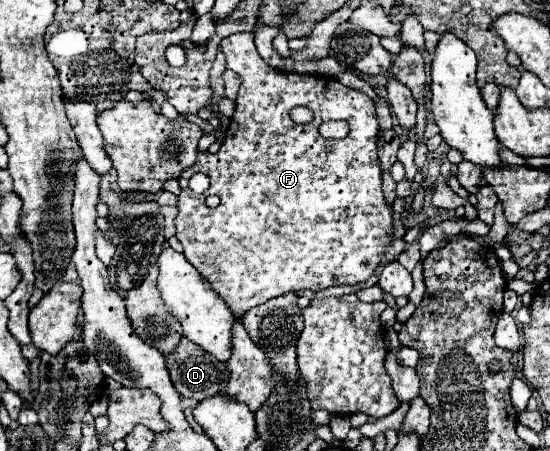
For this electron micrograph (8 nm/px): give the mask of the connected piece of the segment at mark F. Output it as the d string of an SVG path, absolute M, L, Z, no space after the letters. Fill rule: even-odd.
M240 32L238 36L242 36L240 40L234 42L234 34L224 38L220 48L226 56L226 64L230 70L234 70L240 78L242 78L242 86L240 86L240 92L238 92L238 98L236 98L236 112L232 116L232 122L226 130L226 138L222 142L222 148L218 154L210 154L210 152L198 152L198 160L192 168L188 168L186 172L182 172L180 176L180 186L182 186L182 194L178 198L178 216L176 216L176 238L182 242L184 246L184 256L186 260L204 276L210 280L210 284L214 286L214 290L224 298L224 302L230 306L230 310L234 314L240 314L240 312L248 312L250 308L262 304L262 302L268 302L272 298L278 298L282 294L288 294L288 292L298 292L298 290L326 290L330 286L340 286L340 284L358 284L358 282L364 282L366 278L370 278L376 268L380 266L380 260L384 256L384 250L386 246L390 246L392 242L392 236L388 236L388 232L392 230L392 206L384 204L384 194L382 194L382 170L380 170L380 160L378 160L378 154L376 154L376 142L378 142L378 120L376 120L376 108L374 108L374 102L364 94L364 92L358 92L354 88L348 88L344 84L340 84L338 80L332 80L332 78L318 78L318 76L312 76L312 74L282 74L274 68L270 68L256 52L256 46L254 42L250 40L252 38L252 32ZM294 106L308 106L312 112L314 112L314 120L310 124L294 124L292 118L290 118L290 110ZM328 120L346 120L350 124L350 132L346 138L342 140L326 140L318 134L318 126L322 122L328 122ZM196 172L202 172L210 178L210 188L202 194L196 194L190 190L188 186L188 180L192 174ZM210 194L216 194L220 198L220 204L216 208L208 208L206 206L206 198Z

